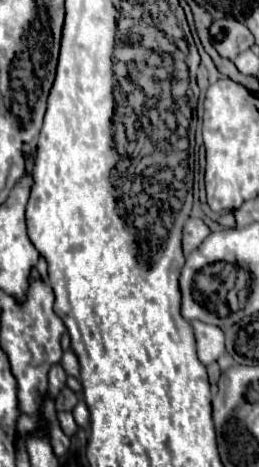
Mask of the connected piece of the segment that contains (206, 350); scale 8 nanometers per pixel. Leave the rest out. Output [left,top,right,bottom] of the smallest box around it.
[191,321,225,365]

